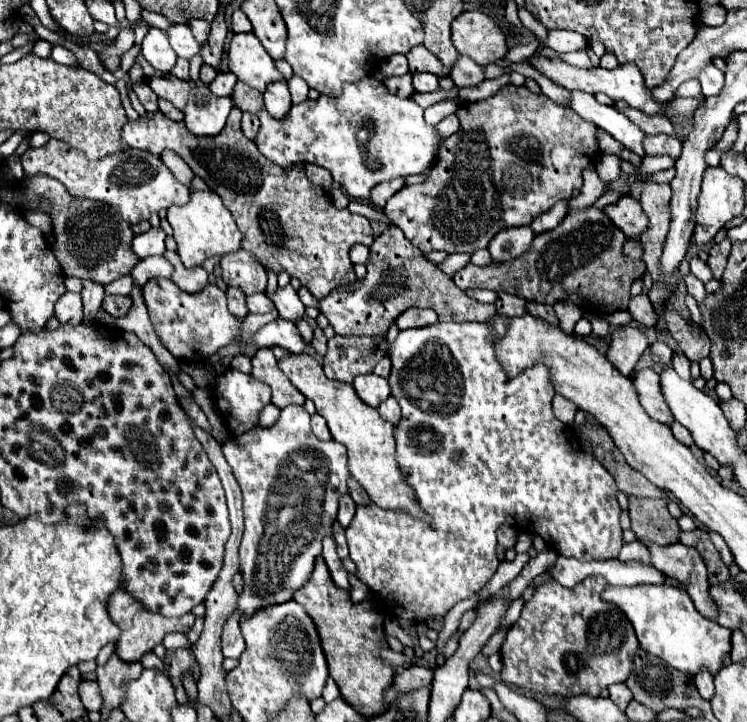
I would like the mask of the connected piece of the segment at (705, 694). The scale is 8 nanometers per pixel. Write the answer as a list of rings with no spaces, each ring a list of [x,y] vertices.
[[[701,670],[693,680],[695,680],[695,688],[697,688],[699,696],[703,700],[711,700],[711,696],[713,696],[713,678],[709,676],[709,672]]]

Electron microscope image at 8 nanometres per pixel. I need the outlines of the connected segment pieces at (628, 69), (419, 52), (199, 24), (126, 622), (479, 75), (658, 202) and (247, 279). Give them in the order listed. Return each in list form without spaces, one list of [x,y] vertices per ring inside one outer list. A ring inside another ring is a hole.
[[[539,54],[527,58],[527,62],[535,70],[539,70],[543,76],[547,76],[551,82],[555,82],[557,86],[563,86],[567,90],[581,90],[581,92],[587,92],[587,94],[603,92],[609,98],[613,98],[615,102],[623,100],[631,108],[637,108],[637,110],[641,110],[645,114],[663,114],[661,112],[663,104],[659,104],[659,102],[655,102],[651,98],[651,92],[649,92],[649,88],[645,88],[643,76],[641,76],[641,72],[639,72],[639,68],[635,64],[621,64],[615,70],[603,70],[601,66],[591,68],[591,70],[583,70],[583,68],[575,68],[575,66],[571,66],[571,64],[567,64],[567,62],[559,60],[559,58],[545,58],[545,56],[539,56]]]
[[[415,46],[411,48],[411,52],[407,52],[407,60],[409,60],[409,72],[431,72],[435,76],[445,76],[447,68],[425,48],[425,46]]]
[[[191,20],[189,28],[191,28],[195,40],[199,40],[199,44],[203,44],[203,40],[207,40],[207,36],[209,36],[209,22],[205,22],[205,20]]]
[[[117,590],[115,596],[109,598],[107,612],[109,612],[111,620],[121,630],[121,636],[119,636],[119,640],[115,644],[115,654],[121,660],[127,660],[127,662],[139,662],[143,654],[151,652],[157,644],[163,642],[165,634],[169,634],[169,632],[189,632],[189,628],[195,622],[195,616],[193,614],[185,614],[185,616],[179,616],[179,618],[165,618],[165,616],[161,616],[157,612],[147,612],[125,590]]]
[[[459,56],[453,72],[451,72],[451,80],[463,88],[463,86],[475,86],[479,82],[485,80],[483,76],[483,68],[479,64],[475,64],[471,58],[465,58],[465,56]]]
[[[651,180],[643,182],[641,190],[641,206],[645,214],[649,216],[649,226],[647,232],[643,232],[641,242],[643,242],[643,260],[647,264],[647,272],[653,278],[653,284],[661,282],[659,276],[659,256],[663,252],[663,244],[669,232],[669,222],[671,222],[671,210],[669,210],[669,200],[671,200],[671,186],[669,184],[657,184]]]
[[[247,250],[227,254],[221,258],[221,272],[227,286],[239,288],[243,294],[265,292],[267,274],[265,268]]]

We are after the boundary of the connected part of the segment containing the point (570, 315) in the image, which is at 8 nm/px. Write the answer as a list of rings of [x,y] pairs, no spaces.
[[[557,302],[555,304],[555,314],[557,314],[557,320],[559,320],[559,328],[565,334],[573,334],[573,328],[575,328],[577,320],[583,316],[579,306],[575,306],[571,302],[569,304],[567,302]]]

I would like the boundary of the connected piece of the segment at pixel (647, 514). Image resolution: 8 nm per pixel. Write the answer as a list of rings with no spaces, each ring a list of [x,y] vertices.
[[[629,498],[629,516],[631,530],[637,534],[637,540],[645,546],[649,544],[675,544],[679,540],[677,520],[667,510],[665,500],[649,498]]]

